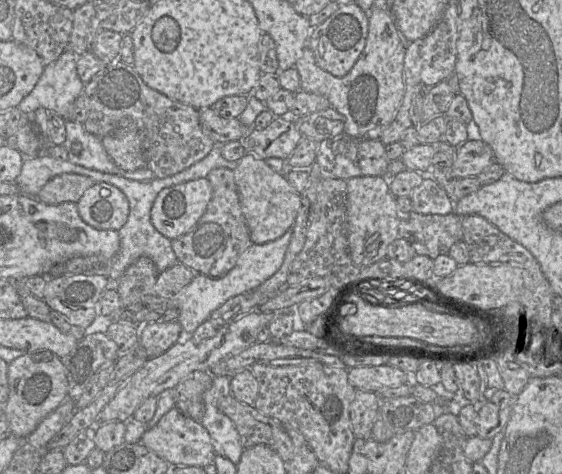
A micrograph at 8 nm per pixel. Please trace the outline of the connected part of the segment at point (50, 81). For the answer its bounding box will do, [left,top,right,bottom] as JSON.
[17,48,85,120]

